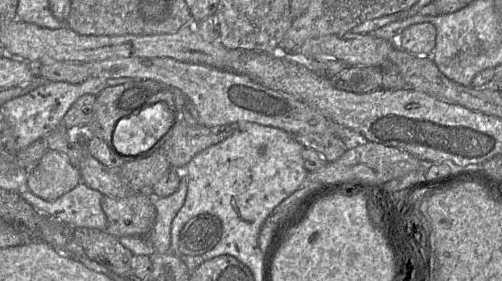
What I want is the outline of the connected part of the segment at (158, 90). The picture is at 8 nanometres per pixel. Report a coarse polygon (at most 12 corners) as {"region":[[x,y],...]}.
{"region":[[155,80],[107,87],[96,95],[85,134],[113,148],[121,118],[157,102],[175,111],[172,89]]}

